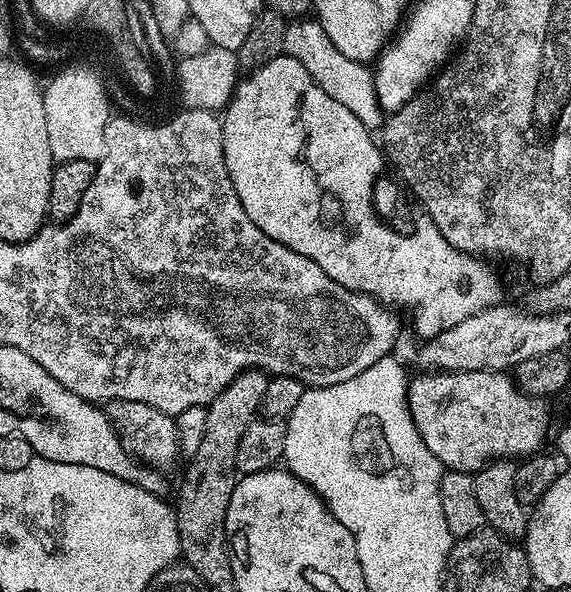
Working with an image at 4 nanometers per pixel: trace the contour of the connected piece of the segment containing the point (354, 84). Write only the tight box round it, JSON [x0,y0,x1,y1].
[283,17,385,129]

